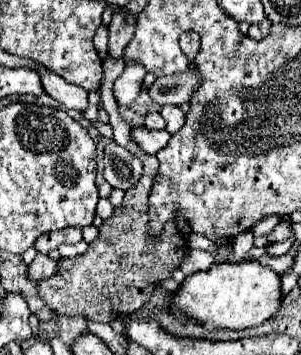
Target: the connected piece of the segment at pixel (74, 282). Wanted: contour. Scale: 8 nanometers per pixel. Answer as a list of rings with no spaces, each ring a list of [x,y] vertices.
[[[155,156],[149,158],[151,162],[143,162],[145,170],[139,182],[125,192],[123,204],[115,208],[115,214],[109,220],[105,220],[97,240],[89,244],[87,252],[77,258],[59,260],[59,272],[37,282],[39,296],[57,316],[81,314],[89,320],[111,322],[111,316],[115,314],[133,314],[151,298],[161,280],[171,278],[171,272],[179,268],[185,258],[187,244],[177,228],[173,230],[173,240],[159,240],[157,244],[149,242],[147,196],[159,166]]]

